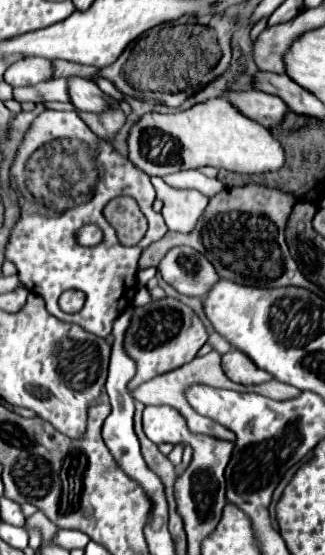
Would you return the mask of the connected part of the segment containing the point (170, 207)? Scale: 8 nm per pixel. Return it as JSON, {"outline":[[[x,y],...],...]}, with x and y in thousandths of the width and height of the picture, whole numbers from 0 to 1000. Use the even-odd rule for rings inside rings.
{"outline":[[[468,319],[468,333],[480,341],[480,355],[505,366],[498,387],[529,416],[591,416],[628,373],[640,369],[640,355],[597,341],[535,341],[505,330],[498,319]]]}

